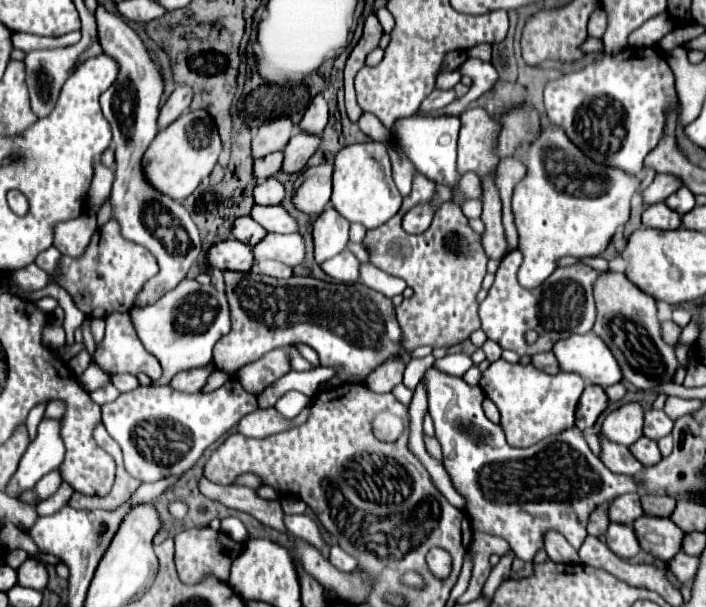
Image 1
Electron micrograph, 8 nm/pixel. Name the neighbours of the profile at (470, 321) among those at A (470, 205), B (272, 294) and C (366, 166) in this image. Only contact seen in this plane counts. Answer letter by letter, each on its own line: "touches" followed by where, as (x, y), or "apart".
A: touches (462, 211)
B: touches (401, 330)
C: touches (389, 218)

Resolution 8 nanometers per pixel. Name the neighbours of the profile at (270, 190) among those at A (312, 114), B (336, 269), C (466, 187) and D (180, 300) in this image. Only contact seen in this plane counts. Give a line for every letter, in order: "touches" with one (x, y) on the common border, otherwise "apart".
A: apart
B: apart
C: apart
D: apart

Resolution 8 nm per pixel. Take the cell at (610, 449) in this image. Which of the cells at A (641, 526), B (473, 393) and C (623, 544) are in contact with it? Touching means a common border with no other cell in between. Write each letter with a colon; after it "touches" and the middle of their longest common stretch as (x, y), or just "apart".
A: apart
B: touches (612, 471)
C: apart

